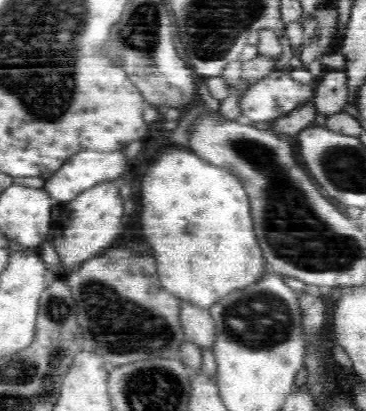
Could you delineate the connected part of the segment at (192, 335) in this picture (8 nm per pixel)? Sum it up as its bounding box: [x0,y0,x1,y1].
[180,301,216,349]

